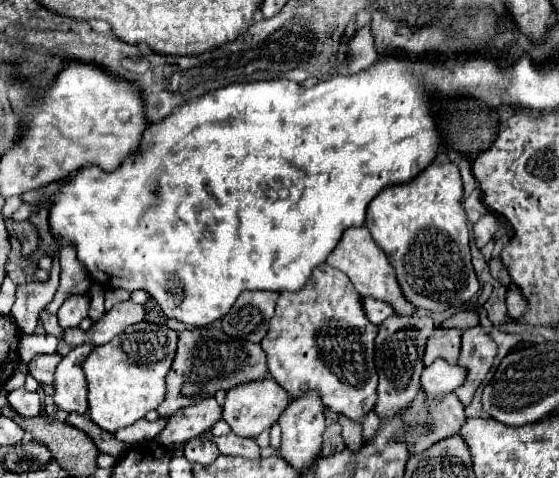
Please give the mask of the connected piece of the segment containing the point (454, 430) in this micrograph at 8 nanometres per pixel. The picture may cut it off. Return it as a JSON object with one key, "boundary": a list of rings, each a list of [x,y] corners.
{"boundary":[[[419,390],[417,398],[409,404],[409,408],[405,408],[403,412],[403,420],[405,420],[405,434],[399,436],[399,442],[407,442],[407,446],[411,446],[411,452],[423,452],[429,446],[433,446],[435,442],[449,438],[453,434],[459,434],[463,422],[465,422],[465,412],[463,412],[463,404],[459,402],[459,398],[455,394],[445,394],[443,398],[435,398],[435,402],[427,402],[427,396],[423,394],[423,390]]]}

